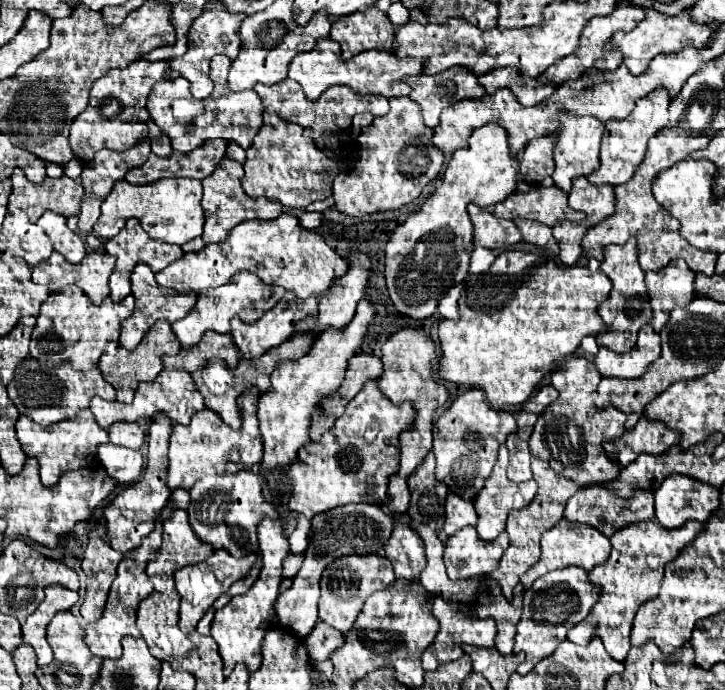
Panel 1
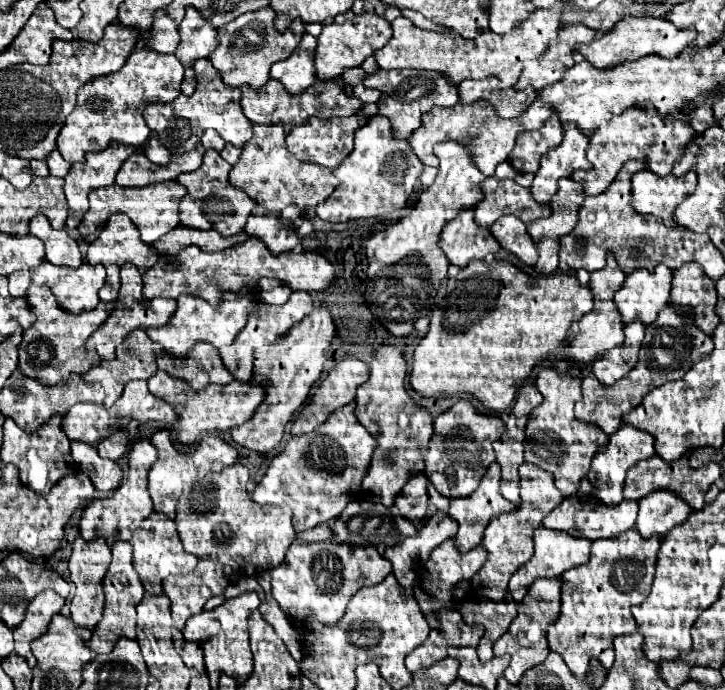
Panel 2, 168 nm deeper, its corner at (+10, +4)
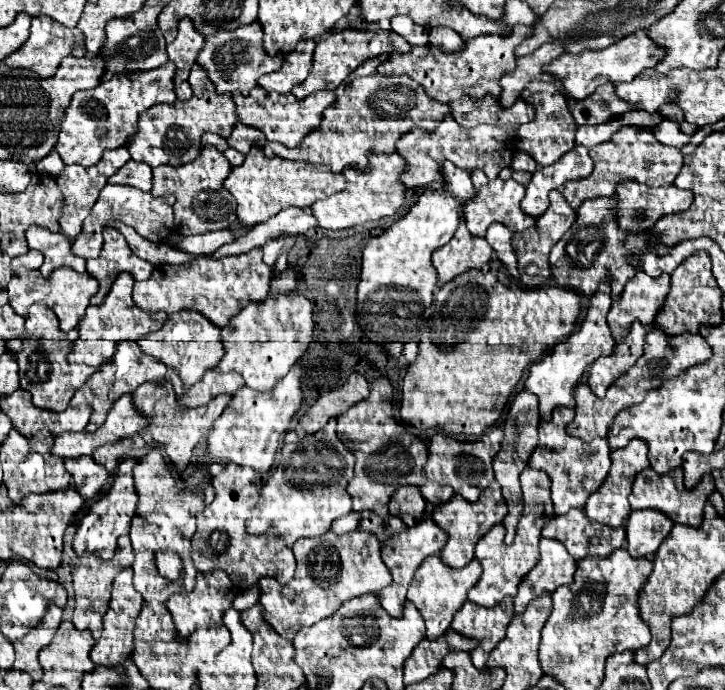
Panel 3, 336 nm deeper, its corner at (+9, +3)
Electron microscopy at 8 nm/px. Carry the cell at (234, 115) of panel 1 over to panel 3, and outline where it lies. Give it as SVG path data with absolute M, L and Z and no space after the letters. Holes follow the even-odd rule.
M192 67L190 71L190 85L194 89L194 95L190 101L174 101L172 105L154 105L142 113L138 121L138 133L130 139L130 145L126 147L134 161L148 163L150 167L158 167L162 163L170 165L184 165L188 161L194 161L200 155L200 137L206 131L218 133L224 139L230 137L234 125L238 123L236 105L232 101L230 93L216 93L214 83L208 79L208 73L202 71L202 67Z

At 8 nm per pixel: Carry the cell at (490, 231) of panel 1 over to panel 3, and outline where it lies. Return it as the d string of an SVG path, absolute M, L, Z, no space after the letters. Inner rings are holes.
M462 223L450 243L432 253L432 263L438 271L440 285L452 281L466 269L482 269L490 261L492 251L494 249L488 245L486 239L472 235Z

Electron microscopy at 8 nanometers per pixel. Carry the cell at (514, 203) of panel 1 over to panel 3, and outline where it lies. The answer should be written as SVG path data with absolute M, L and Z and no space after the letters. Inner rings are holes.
M472 171L472 183L476 187L476 197L474 197L474 201L464 205L464 219L466 219L466 225L468 225L470 233L474 233L478 237L484 237L488 225L492 225L496 221L512 227L514 231L532 229L536 225L536 219L532 215L526 215L520 207L520 201L524 199L526 189L520 183L516 183L514 179L490 181L482 171Z

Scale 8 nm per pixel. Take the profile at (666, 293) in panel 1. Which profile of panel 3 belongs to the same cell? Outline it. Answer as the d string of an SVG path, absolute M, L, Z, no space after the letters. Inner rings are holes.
M638 271L624 287L620 299L612 303L608 313L608 325L614 333L616 343L622 343L630 325L642 321L642 325L652 325L658 311L666 301L670 289L670 275L660 275L656 279L648 277L644 271Z

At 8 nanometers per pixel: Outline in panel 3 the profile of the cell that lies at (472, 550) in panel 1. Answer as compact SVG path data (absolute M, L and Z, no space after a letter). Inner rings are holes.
M432 555L418 567L414 581L408 589L408 601L412 601L414 607L420 611L420 615L424 617L426 637L430 641L438 639L442 633L446 633L450 629L454 613L464 605L470 587L478 581L480 575L482 575L482 565L478 559L472 559L470 565L462 567L462 569L450 569L438 555Z

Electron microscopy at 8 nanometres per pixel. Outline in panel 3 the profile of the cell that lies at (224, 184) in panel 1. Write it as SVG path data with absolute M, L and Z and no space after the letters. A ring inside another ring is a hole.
M204 147L202 153L186 165L160 165L154 173L154 195L176 195L174 203L174 227L182 235L200 235L206 231L218 231L234 221L234 201L228 189L224 189L224 179L230 175L230 163L226 157L214 149ZM180 179L180 181L178 181ZM184 215L184 219L182 219Z

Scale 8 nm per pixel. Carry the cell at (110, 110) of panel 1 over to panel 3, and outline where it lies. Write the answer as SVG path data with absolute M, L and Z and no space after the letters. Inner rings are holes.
M166 61L162 67L148 71L114 73L96 89L76 91L72 95L70 107L66 109L56 143L56 151L60 153L62 161L66 165L76 163L82 167L92 167L102 159L102 153L106 149L124 147L128 139L138 131L138 117L142 111L158 103L172 103L176 99L174 73L176 65L172 61Z

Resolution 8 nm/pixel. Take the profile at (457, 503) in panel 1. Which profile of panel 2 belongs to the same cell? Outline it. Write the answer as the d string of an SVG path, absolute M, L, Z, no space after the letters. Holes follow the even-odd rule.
M437 512L419 528L417 536L405 538L395 546L385 548L383 558L393 564L397 582L405 588L411 588L419 574L415 572L415 568L421 568L429 558L429 552L433 552L433 548L441 542L453 538L455 532L457 524L445 512Z

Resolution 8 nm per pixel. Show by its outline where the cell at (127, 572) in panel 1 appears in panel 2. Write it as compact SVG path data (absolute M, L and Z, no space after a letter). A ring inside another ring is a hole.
M115 542L113 544L113 562L111 562L107 574L105 574L103 588L105 588L105 598L107 598L103 620L93 630L93 636L89 640L89 648L95 654L109 654L113 650L113 644L121 636L135 638L135 606L143 598L143 586L141 586L141 580L139 580L137 572L133 570L131 554L125 554L125 542Z

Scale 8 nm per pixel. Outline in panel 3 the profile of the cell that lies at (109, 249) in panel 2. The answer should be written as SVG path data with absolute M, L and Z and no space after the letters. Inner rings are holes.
M106 227L104 229L104 247L98 259L88 259L86 261L86 271L98 279L100 289L98 293L92 297L92 305L102 305L102 301L106 299L106 293L110 291L110 285L114 283L114 277L118 277L118 273L126 271L130 273L136 281L142 281L146 277L150 277L154 265L140 259L136 253L132 253L132 249L128 247L124 235L114 229L114 227ZM94 269L102 269L102 275L98 277L98 273L94 273Z

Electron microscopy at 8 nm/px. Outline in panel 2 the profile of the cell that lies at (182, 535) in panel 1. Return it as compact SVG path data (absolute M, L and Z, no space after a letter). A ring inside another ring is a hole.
M153 512L151 516L147 516L143 520L141 530L133 532L133 538L129 542L133 546L133 566L135 566L135 570L139 574L145 590L159 592L159 586L161 586L161 582L165 578L169 578L171 574L191 572L197 566L197 562L199 562L193 554L187 554L183 549L183 544L179 540L179 534L175 530L175 522L171 522L163 514L159 516L157 512Z

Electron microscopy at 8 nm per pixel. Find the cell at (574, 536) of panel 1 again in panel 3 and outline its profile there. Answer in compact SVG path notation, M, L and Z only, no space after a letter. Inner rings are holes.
M540 539L540 561L520 581L518 595L514 597L514 613L522 613L526 605L544 589L554 591L560 585L570 585L576 571L576 559L566 551L560 541Z

